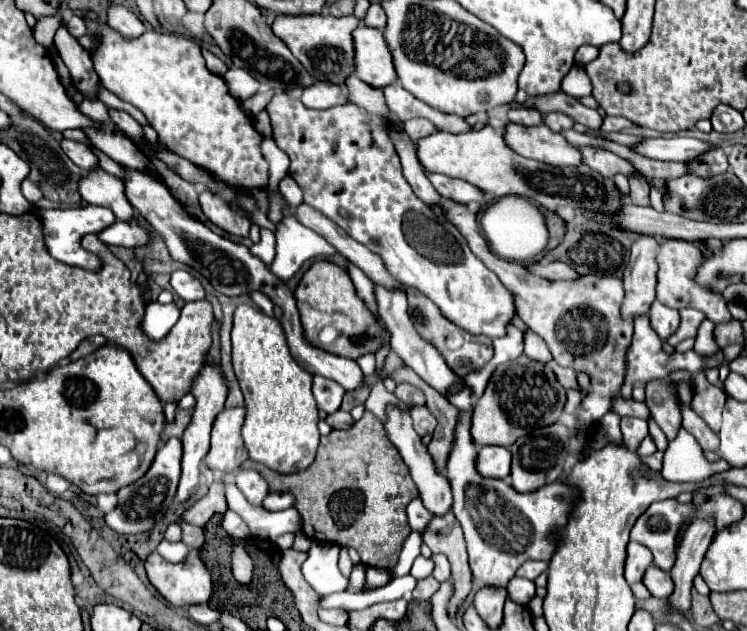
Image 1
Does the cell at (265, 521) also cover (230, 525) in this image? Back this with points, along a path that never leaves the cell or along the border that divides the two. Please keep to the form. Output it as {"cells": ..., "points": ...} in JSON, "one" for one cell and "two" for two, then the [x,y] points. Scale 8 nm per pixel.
{"cells":"two","points":[[228,509],[233,510],[244,519],[244,522],[248,524],[248,528],[250,528],[252,539]]}

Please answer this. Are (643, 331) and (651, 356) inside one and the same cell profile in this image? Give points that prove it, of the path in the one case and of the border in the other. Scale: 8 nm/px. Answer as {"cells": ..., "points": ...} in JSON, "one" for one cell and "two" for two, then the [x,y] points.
{"cells":"one","points":[[640,346]]}

